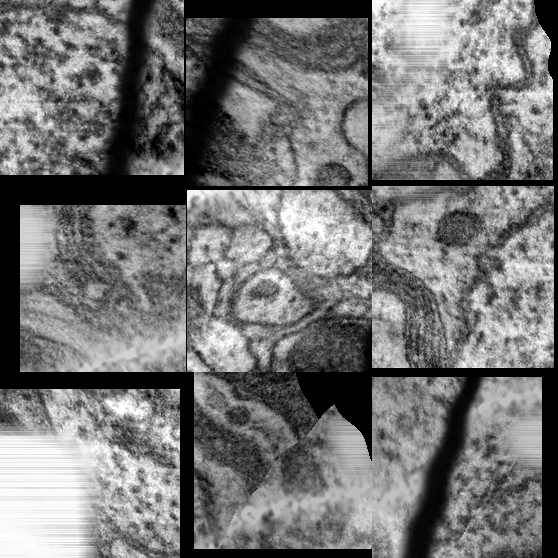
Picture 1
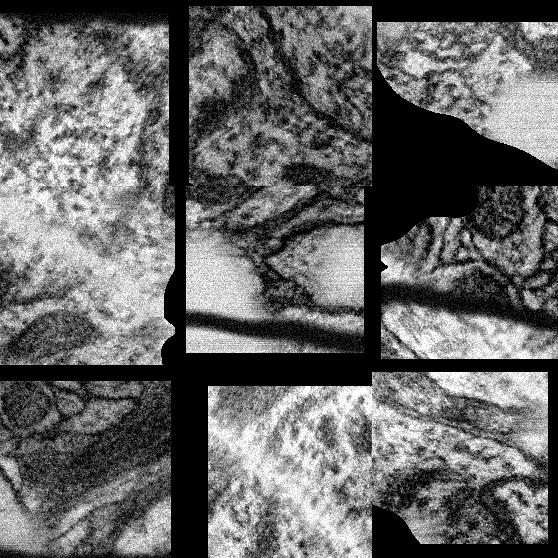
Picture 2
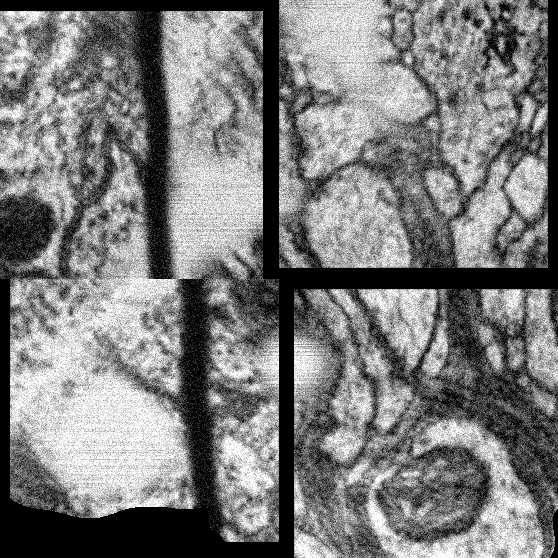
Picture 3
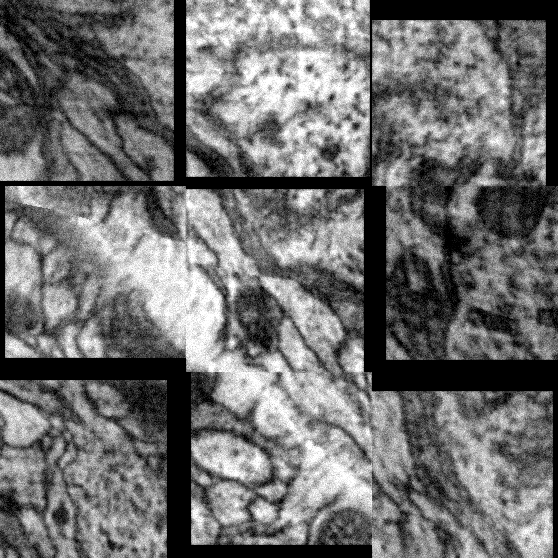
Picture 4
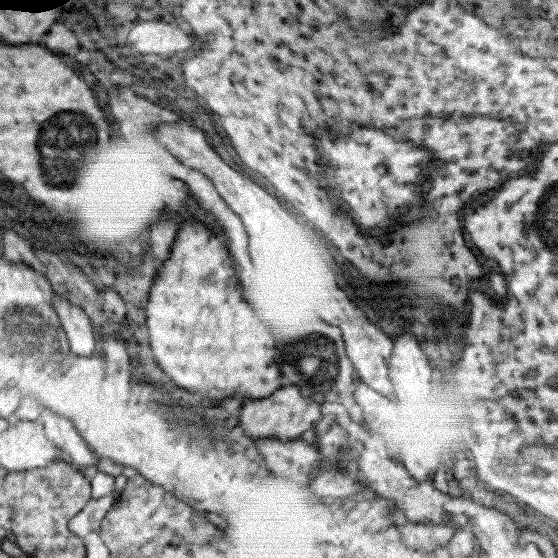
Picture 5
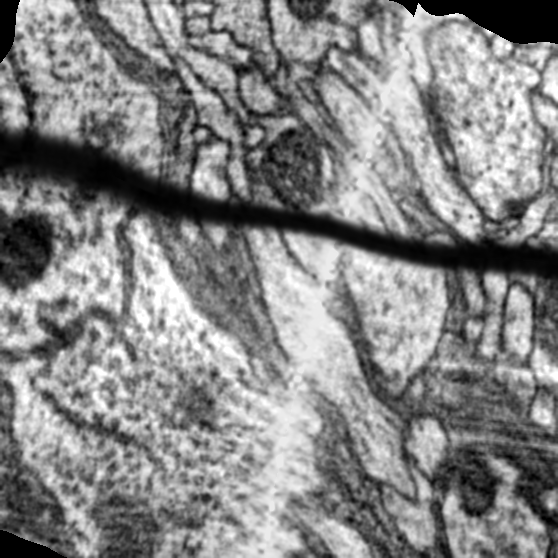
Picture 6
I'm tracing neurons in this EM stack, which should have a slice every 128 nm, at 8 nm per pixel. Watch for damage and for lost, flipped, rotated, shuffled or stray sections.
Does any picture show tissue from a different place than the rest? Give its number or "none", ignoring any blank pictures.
none

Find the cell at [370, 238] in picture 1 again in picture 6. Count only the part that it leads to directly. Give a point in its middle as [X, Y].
[398, 285]

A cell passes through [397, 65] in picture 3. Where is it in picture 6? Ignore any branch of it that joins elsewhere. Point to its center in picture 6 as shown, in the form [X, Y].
[352, 115]

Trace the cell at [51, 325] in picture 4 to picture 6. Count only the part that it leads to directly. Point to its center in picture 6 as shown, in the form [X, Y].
[517, 332]

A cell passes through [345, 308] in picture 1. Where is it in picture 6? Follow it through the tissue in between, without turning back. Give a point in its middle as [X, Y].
[349, 65]

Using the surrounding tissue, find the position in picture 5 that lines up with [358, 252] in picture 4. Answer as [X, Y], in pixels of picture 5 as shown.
[454, 292]

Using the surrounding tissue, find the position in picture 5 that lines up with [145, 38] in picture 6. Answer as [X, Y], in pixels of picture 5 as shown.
[504, 522]

